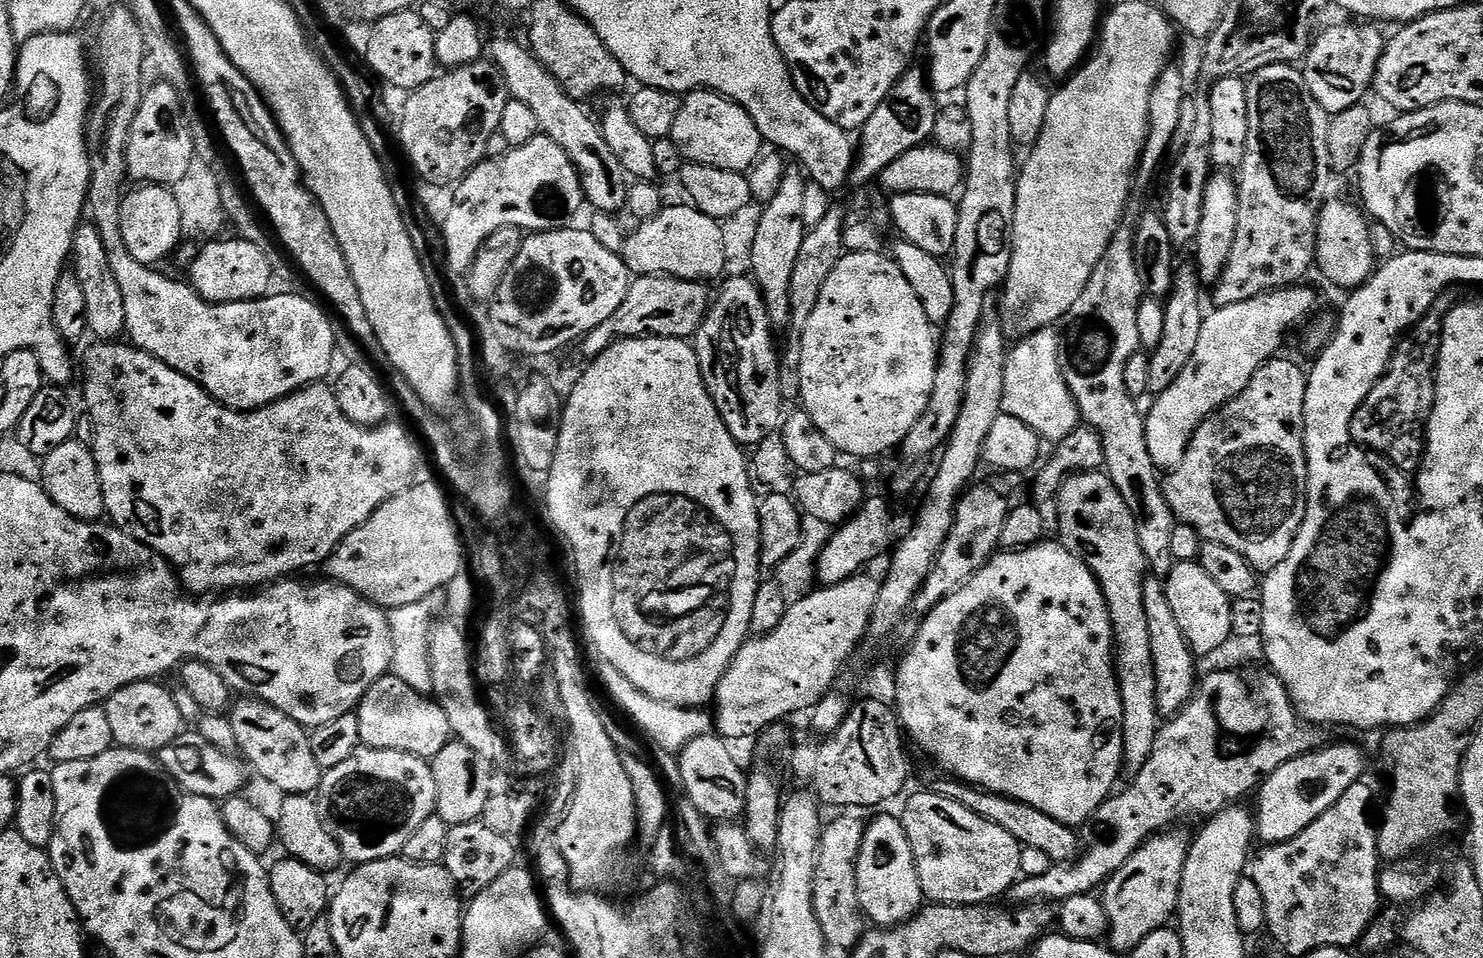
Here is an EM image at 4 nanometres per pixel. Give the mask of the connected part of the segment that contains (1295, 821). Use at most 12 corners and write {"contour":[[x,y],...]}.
{"contour":[[1332,744],[1258,789],[1256,835],[1281,844],[1361,783],[1364,752]]}

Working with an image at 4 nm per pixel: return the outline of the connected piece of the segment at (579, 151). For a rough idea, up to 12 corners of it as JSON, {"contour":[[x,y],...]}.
{"contour":[[508,36],[486,48],[509,97],[566,150],[596,212],[628,203],[587,107]]}

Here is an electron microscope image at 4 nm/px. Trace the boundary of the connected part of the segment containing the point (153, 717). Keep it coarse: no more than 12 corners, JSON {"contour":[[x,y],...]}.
{"contour":[[122,686],[103,705],[121,748],[159,754],[185,731],[171,691]]}

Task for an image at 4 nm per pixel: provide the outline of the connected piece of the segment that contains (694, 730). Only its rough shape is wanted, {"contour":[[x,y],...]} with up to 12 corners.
{"contour":[[604,664],[600,680],[662,751],[678,754],[713,731],[704,708],[642,694]]}

